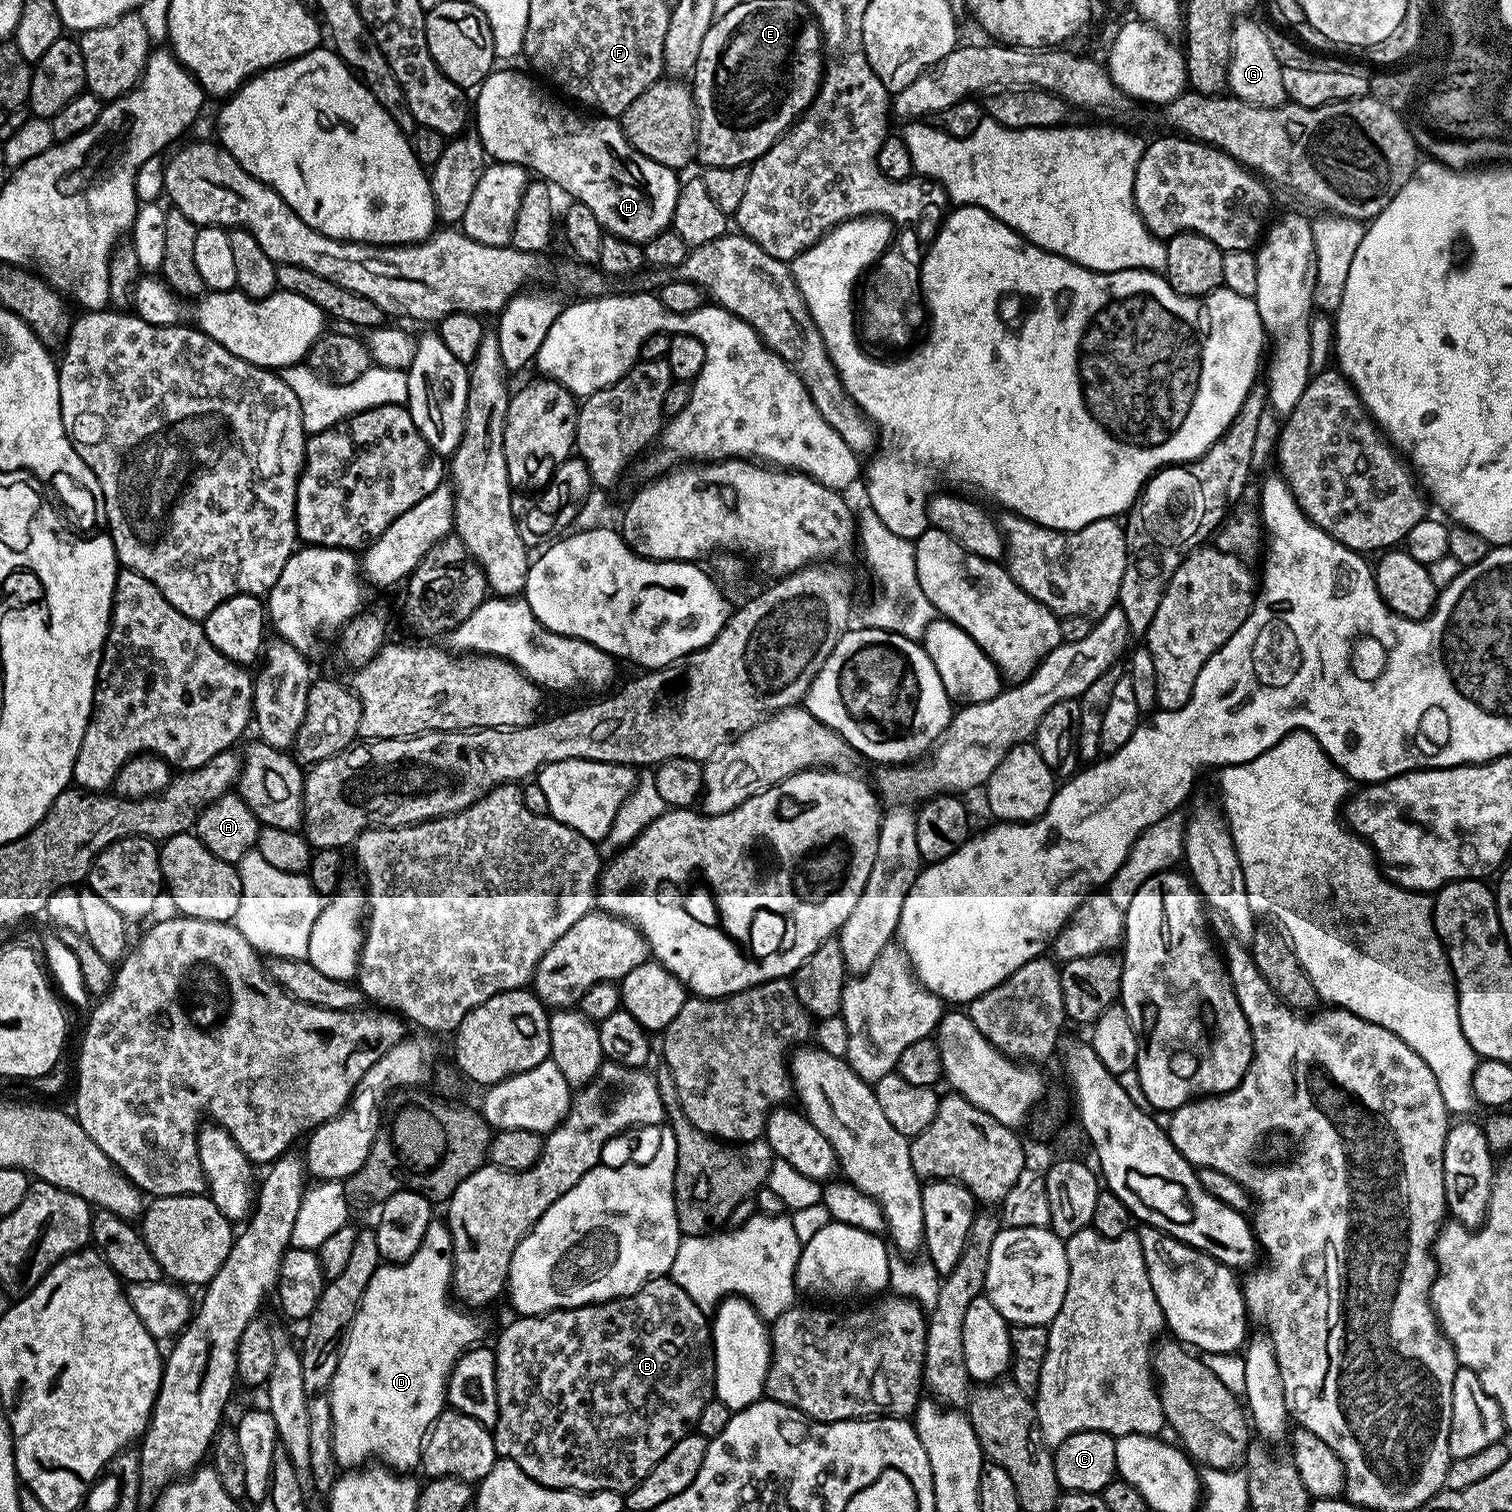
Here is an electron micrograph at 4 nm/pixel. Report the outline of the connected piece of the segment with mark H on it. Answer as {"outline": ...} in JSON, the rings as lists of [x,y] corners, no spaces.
{"outline":[[[493,70],[481,84],[478,85],[476,96],[476,108],[474,104],[474,124],[476,120],[475,135],[480,137],[484,154],[493,161],[502,164],[520,164],[523,168],[527,168],[529,173],[535,174],[539,179],[547,182],[549,185],[561,188],[566,195],[577,204],[585,204],[590,206],[590,210],[594,210],[594,218],[598,218],[601,228],[609,236],[617,236],[619,240],[628,240],[632,244],[643,246],[647,240],[654,238],[659,232],[665,231],[671,225],[672,215],[674,214],[674,206],[678,202],[678,194],[680,193],[681,181],[676,180],[677,173],[671,168],[662,166],[658,162],[654,162],[650,158],[646,158],[646,154],[642,154],[636,147],[629,142],[624,136],[624,129],[619,119],[603,114],[585,114],[583,111],[577,110],[575,107],[569,106],[567,103],[559,104],[556,100],[547,100],[542,93],[536,89],[537,81],[531,75],[523,76],[520,72],[500,72]]]}

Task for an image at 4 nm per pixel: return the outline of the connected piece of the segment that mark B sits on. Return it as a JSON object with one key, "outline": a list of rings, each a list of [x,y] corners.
{"outline":[[[657,1276],[655,1280],[647,1280],[641,1288],[634,1294],[629,1296],[619,1296],[617,1300],[601,1300],[594,1304],[583,1304],[581,1308],[559,1308],[556,1312],[547,1312],[541,1316],[522,1316],[517,1315],[516,1320],[512,1320],[500,1332],[500,1337],[494,1343],[494,1351],[496,1354],[496,1385],[498,1386],[498,1422],[492,1432],[492,1441],[496,1443],[497,1457],[514,1462],[520,1467],[530,1478],[534,1478],[534,1482],[538,1482],[547,1488],[563,1488],[570,1492],[618,1492],[626,1494],[634,1486],[638,1486],[638,1482],[642,1482],[642,1478],[646,1478],[646,1474],[650,1474],[650,1470],[654,1470],[654,1466],[658,1466],[658,1462],[662,1462],[662,1458],[666,1458],[666,1454],[670,1449],[678,1443],[683,1437],[689,1435],[695,1429],[698,1422],[698,1416],[705,1409],[706,1404],[713,1400],[716,1394],[716,1371],[714,1370],[714,1354],[712,1353],[712,1329],[710,1320],[706,1313],[691,1300],[686,1290],[682,1290],[682,1286],[678,1286],[668,1276]]]}

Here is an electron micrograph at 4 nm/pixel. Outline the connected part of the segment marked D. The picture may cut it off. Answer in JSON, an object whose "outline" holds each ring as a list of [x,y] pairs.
{"outline":[[[436,1218],[430,1226],[426,1226],[426,1236],[422,1238],[422,1246],[401,1264],[391,1262],[381,1263],[379,1268],[374,1270],[374,1278],[370,1278],[370,1286],[366,1286],[366,1294],[362,1294],[362,1302],[352,1319],[352,1325],[347,1330],[342,1340],[340,1350],[340,1361],[338,1370],[334,1374],[332,1383],[332,1445],[334,1446],[334,1458],[340,1466],[364,1466],[369,1462],[379,1462],[383,1467],[390,1468],[394,1472],[408,1474],[420,1468],[420,1451],[424,1448],[424,1442],[428,1431],[432,1429],[432,1423],[445,1411],[446,1397],[448,1395],[448,1379],[452,1368],[458,1362],[462,1353],[468,1351],[484,1336],[484,1324],[479,1320],[477,1313],[472,1310],[465,1310],[459,1303],[454,1302],[450,1295],[452,1286],[452,1235],[447,1223],[443,1219]]]}

